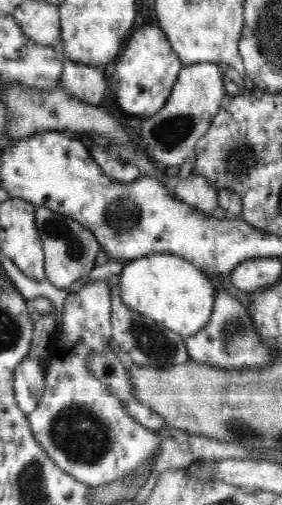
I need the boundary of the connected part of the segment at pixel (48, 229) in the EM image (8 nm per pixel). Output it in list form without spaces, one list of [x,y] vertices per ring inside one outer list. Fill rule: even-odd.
[[[36,207],[34,223],[41,237],[42,250],[44,251],[45,277],[57,289],[67,289],[79,278],[87,277],[95,268],[95,259],[100,251],[96,237],[85,226],[75,222],[73,218],[55,213],[47,207]]]

